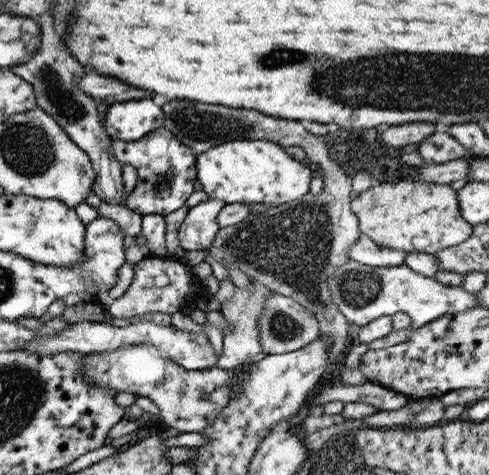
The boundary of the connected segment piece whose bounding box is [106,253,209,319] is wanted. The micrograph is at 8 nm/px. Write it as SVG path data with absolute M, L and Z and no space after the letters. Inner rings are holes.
M154 253L146 256L132 265L133 280L129 288L117 298L110 300L106 304L106 309L112 318L131 318L150 312L161 312L161 314L173 314L187 303L193 303L193 296L209 293L205 287L201 287L201 280L194 284L195 275L191 273L189 267L181 265L178 258L168 256L166 258L157 258Z

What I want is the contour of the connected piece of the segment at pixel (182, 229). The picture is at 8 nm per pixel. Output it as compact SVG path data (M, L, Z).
M207 197L188 210L178 228L178 243L184 251L204 251L210 247L220 229L216 216L223 205L222 200Z

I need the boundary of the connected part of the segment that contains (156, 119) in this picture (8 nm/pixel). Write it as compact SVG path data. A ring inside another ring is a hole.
M133 99L109 105L104 132L110 140L133 142L163 126L159 100Z

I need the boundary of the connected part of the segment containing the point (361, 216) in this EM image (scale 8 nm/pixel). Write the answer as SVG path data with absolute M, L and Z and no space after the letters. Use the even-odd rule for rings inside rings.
M404 178L397 182L374 183L350 201L350 209L357 217L360 234L369 237L375 244L396 251L404 251L405 254L414 252L434 254L463 242L472 233L472 225L461 218L455 198L456 190L447 184Z

